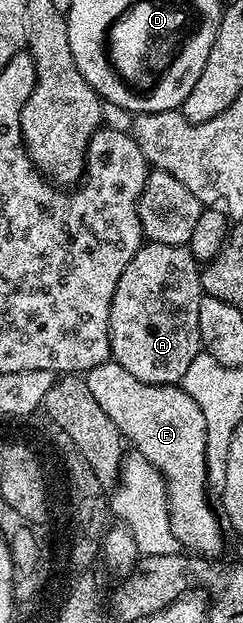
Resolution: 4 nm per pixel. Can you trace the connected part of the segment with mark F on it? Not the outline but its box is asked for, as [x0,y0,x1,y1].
[86,359,224,559]

